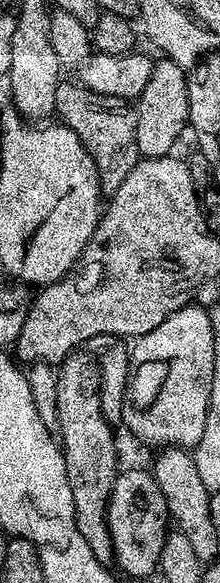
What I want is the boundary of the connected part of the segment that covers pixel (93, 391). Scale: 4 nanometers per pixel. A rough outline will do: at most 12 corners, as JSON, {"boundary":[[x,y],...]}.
{"boundary":[[85,349],[58,370],[58,424],[76,528],[113,567],[106,509],[120,473]]}

